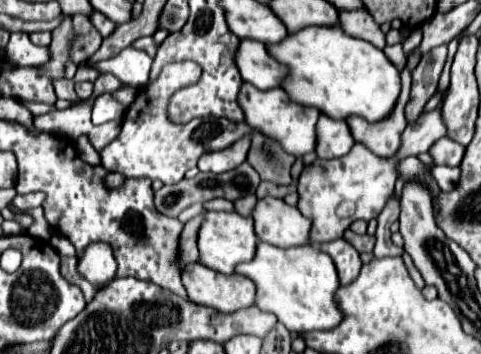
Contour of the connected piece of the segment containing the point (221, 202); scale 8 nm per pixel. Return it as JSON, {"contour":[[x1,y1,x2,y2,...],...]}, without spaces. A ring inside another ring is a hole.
{"contour":[[215,198,204,204,204,208,209,211,234,211,234,205,232,201,224,198]]}

